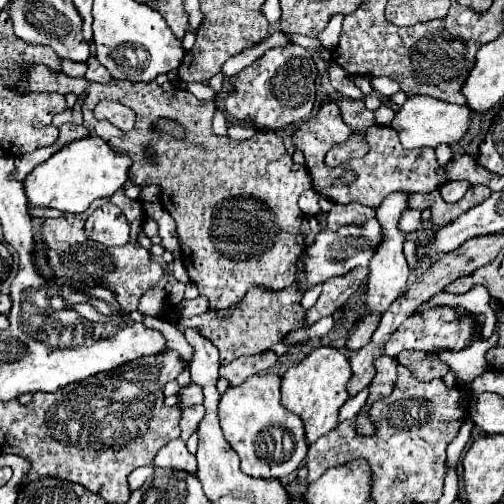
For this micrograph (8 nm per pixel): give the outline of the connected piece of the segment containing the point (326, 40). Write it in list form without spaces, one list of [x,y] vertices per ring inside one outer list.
[[[337,13],[331,17],[329,25],[323,29],[323,33],[319,35],[319,41],[327,47],[327,49],[335,49],[337,41],[339,41],[339,33],[341,33],[341,23],[343,23],[343,13]]]

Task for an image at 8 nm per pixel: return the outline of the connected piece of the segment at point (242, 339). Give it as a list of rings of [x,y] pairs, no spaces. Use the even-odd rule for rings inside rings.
[[[155,285],[153,289],[145,291],[143,297],[139,299],[139,313],[145,317],[159,317],[171,325],[175,325],[181,333],[185,329],[199,329],[201,335],[205,335],[221,353],[221,363],[227,365],[233,359],[241,355],[255,355],[265,349],[269,349],[273,343],[281,343],[285,333],[293,329],[303,327],[303,317],[305,311],[299,305],[301,303],[301,293],[295,293],[295,285],[279,291],[279,293],[269,293],[267,289],[251,289],[239,305],[233,305],[231,309],[221,309],[221,311],[207,311],[203,315],[195,317],[183,317],[177,307],[163,307],[165,303],[165,289]]]

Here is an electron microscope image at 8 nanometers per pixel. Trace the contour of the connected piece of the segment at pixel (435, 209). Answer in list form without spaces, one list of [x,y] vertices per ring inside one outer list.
[[[471,185],[471,187],[467,189],[467,193],[465,193],[457,203],[445,203],[445,201],[441,199],[439,191],[431,191],[431,193],[427,193],[427,195],[415,193],[415,195],[411,195],[409,205],[411,205],[413,209],[419,209],[419,211],[431,209],[433,231],[437,231],[437,229],[445,227],[447,223],[455,221],[459,215],[463,215],[463,213],[467,211],[467,207],[471,207],[471,191],[491,191],[491,189],[487,189],[487,187],[483,187],[483,185],[475,185],[475,187]]]

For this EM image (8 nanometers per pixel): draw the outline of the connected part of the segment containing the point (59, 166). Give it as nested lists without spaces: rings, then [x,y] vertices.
[[[87,137],[65,145],[51,159],[37,165],[25,179],[25,193],[35,207],[53,207],[67,213],[83,213],[95,199],[111,197],[129,179],[131,157],[115,153],[103,139]]]

